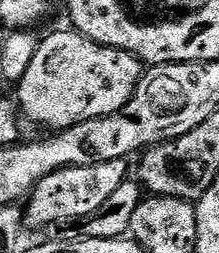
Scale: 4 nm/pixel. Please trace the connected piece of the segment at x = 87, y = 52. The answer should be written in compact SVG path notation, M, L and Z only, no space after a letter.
M68 31L68 33L51 33L40 40L37 51L29 63L29 71L17 83L19 97L17 105L22 116L27 117L35 125L44 125L47 131L68 129L74 125L85 123L98 117L112 117L121 107L129 103L139 80L145 72L144 62L123 49L114 49L108 45L97 43L83 33Z

